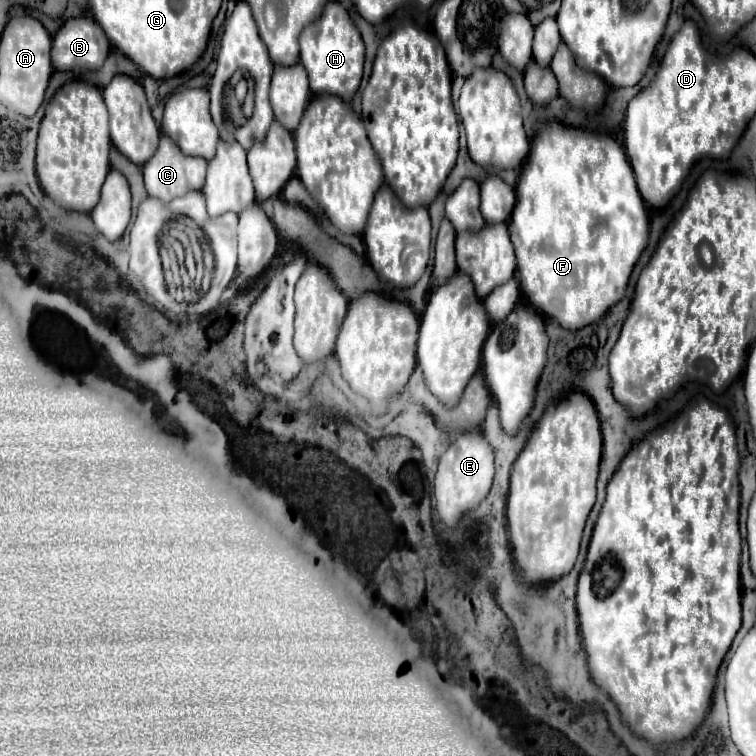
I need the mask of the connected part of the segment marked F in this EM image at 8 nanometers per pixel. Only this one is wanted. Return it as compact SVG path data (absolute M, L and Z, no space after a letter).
M558 122L542 126L516 186L516 206L508 220L508 232L516 252L520 288L536 310L558 320L566 330L584 328L606 316L626 296L632 268L648 244L644 200L620 144L612 136L590 134Z

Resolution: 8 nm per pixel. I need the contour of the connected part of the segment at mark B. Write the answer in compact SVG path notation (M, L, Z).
M88 16L70 18L52 41L54 70L98 70L110 52L110 42L102 28Z

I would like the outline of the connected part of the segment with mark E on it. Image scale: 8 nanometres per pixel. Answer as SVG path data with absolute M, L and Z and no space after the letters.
M480 430L460 434L442 454L434 480L436 510L448 530L454 530L466 512L478 508L478 504L490 492L492 478L494 478L494 454L484 434Z

